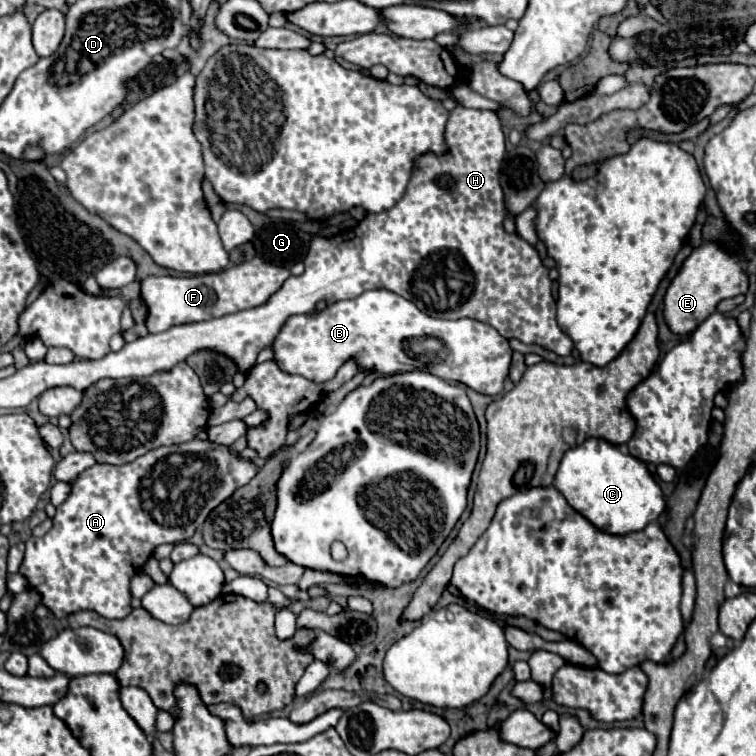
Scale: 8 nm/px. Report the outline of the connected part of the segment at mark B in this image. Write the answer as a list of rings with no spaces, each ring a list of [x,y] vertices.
[[[369,289],[355,299],[335,301],[327,305],[323,311],[291,315],[283,323],[271,347],[275,353],[273,359],[281,371],[289,375],[301,375],[313,383],[325,383],[333,379],[345,361],[355,359],[359,371],[377,371],[381,375],[395,375],[405,371],[427,371],[447,381],[459,381],[483,395],[499,395],[503,391],[503,383],[509,375],[509,365],[513,355],[509,341],[503,335],[499,335],[491,325],[469,317],[455,319],[455,321],[431,317],[419,311],[415,303],[407,301],[405,297],[389,289]]]

